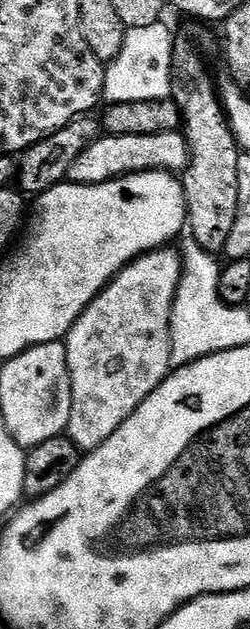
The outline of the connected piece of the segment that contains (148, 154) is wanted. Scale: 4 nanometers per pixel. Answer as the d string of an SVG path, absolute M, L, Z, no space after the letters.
M179 131L153 133L152 135L109 135L90 143L73 161L67 179L81 185L101 185L107 181L121 179L125 175L137 175L143 171L182 173L186 171L187 141Z

